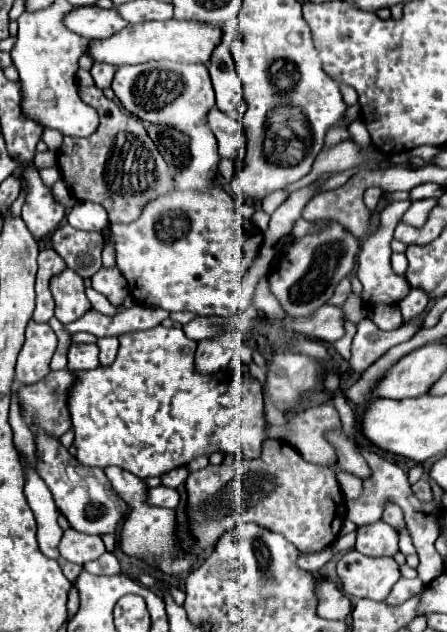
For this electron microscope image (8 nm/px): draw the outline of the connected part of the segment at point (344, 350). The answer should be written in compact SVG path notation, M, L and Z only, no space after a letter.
M344 320L344 336L340 338L340 340L336 340L336 344L334 344L334 348L336 348L336 352L342 356L342 358L350 358L350 344L352 344L352 338L354 338L354 334L356 334L356 324L352 324L350 320Z

